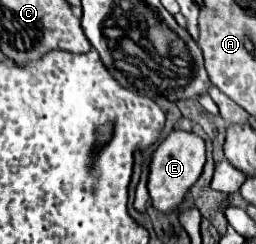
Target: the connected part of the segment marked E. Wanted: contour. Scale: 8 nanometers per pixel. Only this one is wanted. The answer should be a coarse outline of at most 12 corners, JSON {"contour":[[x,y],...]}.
{"contour":[[174,129],[152,153],[148,191],[174,213],[202,175],[206,145]]}

